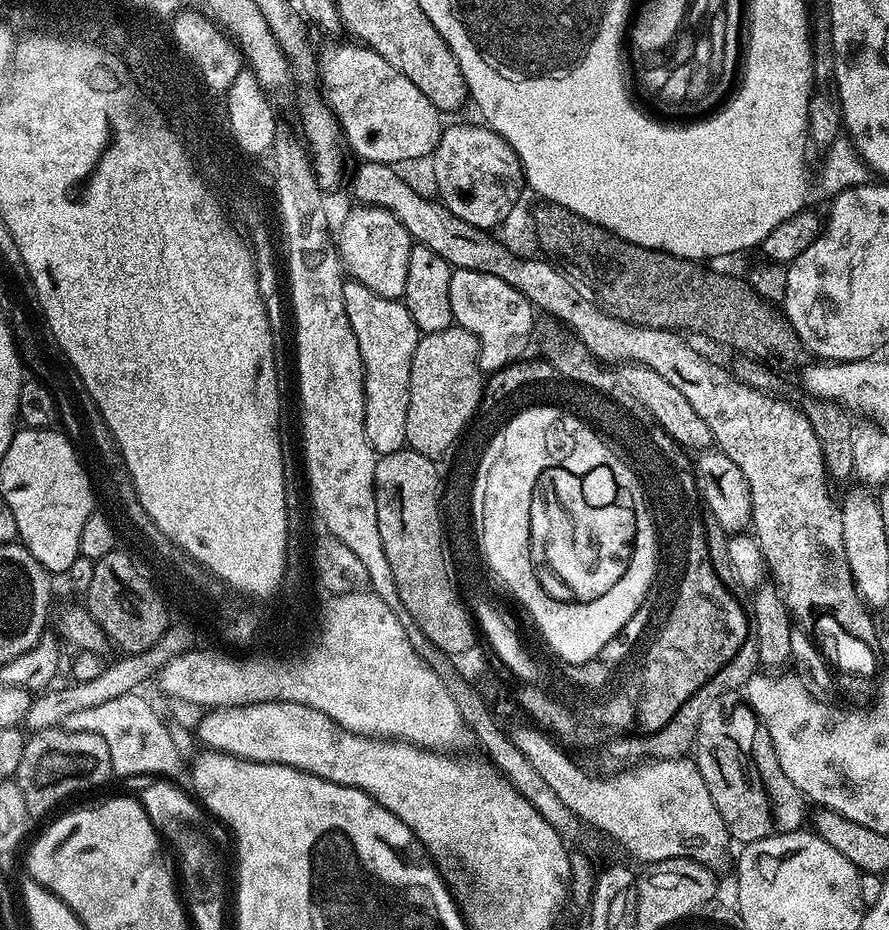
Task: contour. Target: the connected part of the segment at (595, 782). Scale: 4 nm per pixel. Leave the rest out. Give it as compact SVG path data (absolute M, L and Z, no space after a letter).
M536 726L529 727L515 734L512 738L514 746L525 755L526 761L546 780L550 789L554 790L577 821L585 820L590 827L605 832L610 839L617 840L634 859L644 860L645 865L666 859L690 859L711 870L719 870L718 868L724 868L727 864L729 867L730 837L726 830L726 822L722 822L722 814L718 814L718 806L714 806L714 798L710 798L706 782L702 782L702 774L695 759L679 756L677 760L648 760L612 776L591 776L590 773L583 772L563 752L565 749L559 743L551 744L548 732Z

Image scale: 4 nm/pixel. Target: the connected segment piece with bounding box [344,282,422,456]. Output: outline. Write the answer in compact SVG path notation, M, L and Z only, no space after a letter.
M355 282L344 285L346 316L358 340L358 350L364 363L365 432L373 450L380 456L397 452L406 444L406 410L410 406L410 362L422 335L408 308L400 300L387 300L366 286Z

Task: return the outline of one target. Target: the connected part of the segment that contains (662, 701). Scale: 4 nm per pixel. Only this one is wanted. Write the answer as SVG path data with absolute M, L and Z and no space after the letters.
M684 580L676 616L666 616L664 622L668 631L664 630L664 636L655 633L660 644L652 648L648 676L644 676L644 704L640 704L644 734L662 730L678 714L682 702L706 686L750 638L749 613L721 580Z

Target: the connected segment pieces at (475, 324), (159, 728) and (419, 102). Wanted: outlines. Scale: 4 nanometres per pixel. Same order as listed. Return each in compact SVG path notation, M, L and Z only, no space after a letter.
M452 269L450 278L450 306L453 321L459 327L470 330L480 343L480 371L491 374L518 361L530 348L534 336L534 309L524 295L510 282L494 278L494 274L482 274L478 270Z
M136 692L114 698L102 706L90 706L90 710L78 710L70 714L62 726L71 732L100 736L102 742L106 742L106 750L110 750L112 771L117 777L173 778L180 772L182 760L174 750L169 725L152 709L151 702Z
M355 47L338 49L325 64L323 61L318 68L322 95L332 107L332 113L340 124L340 131L347 147L349 149L352 147L360 155L361 161L382 162L393 166L401 166L400 164L406 163L407 160L420 160L423 156L424 159L431 157L440 140L441 113L430 102L430 98L426 98L426 94L422 94L422 90L418 90L418 86L414 86L414 82L410 82L406 74L394 70L394 66L386 62L386 58L379 56L372 48Z

